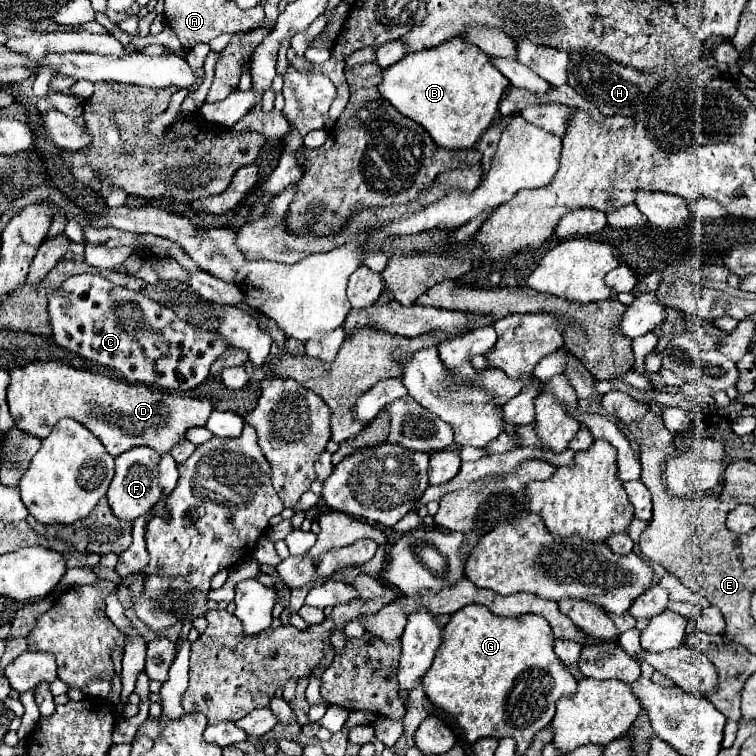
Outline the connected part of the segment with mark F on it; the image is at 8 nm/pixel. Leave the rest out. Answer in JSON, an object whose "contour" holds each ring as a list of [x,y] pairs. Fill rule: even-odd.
{"contour":[[[135,446],[123,452],[121,456],[117,456],[117,468],[115,468],[115,476],[109,486],[109,492],[107,492],[107,500],[113,514],[119,520],[135,520],[143,512],[149,512],[159,502],[161,498],[161,488],[157,484],[159,460],[161,460],[159,452],[151,450],[149,446]]]}

